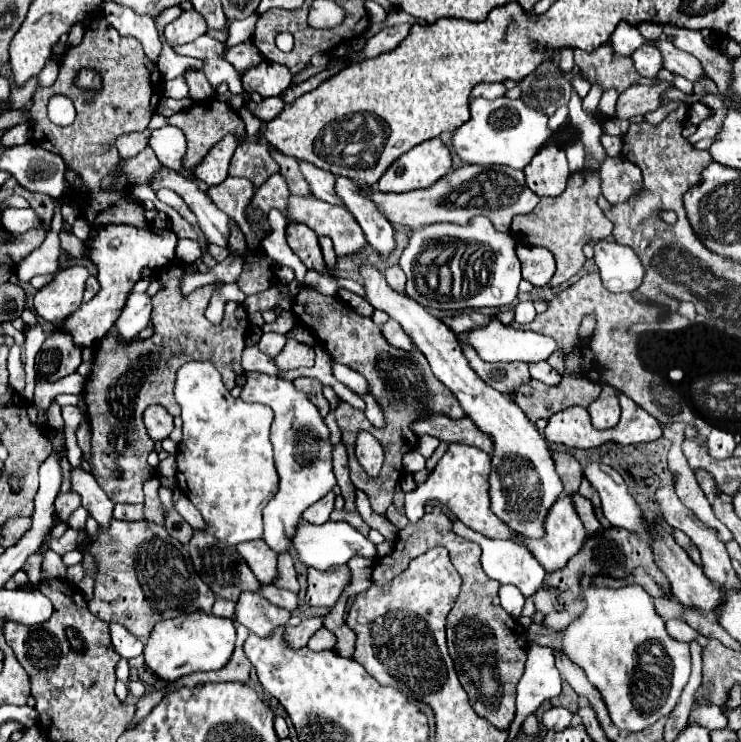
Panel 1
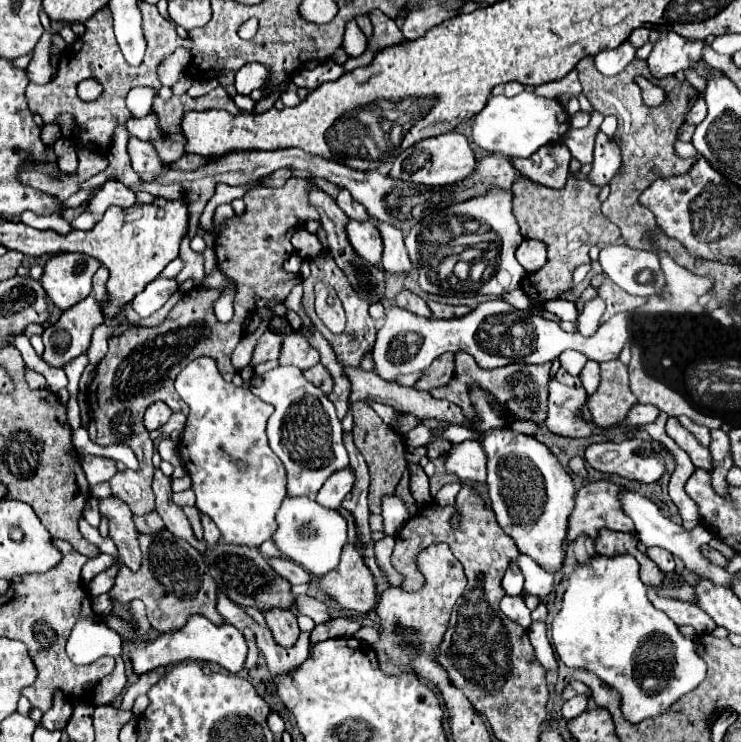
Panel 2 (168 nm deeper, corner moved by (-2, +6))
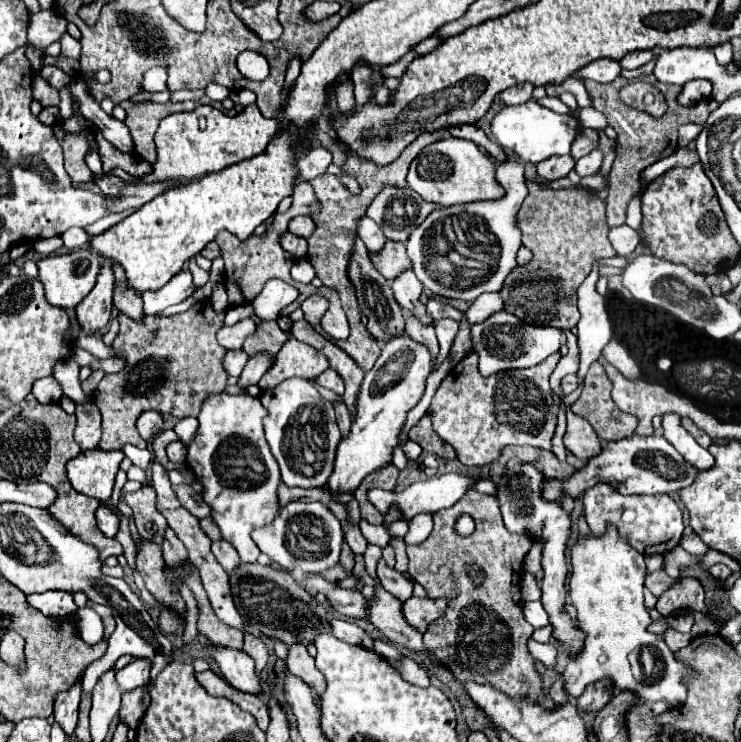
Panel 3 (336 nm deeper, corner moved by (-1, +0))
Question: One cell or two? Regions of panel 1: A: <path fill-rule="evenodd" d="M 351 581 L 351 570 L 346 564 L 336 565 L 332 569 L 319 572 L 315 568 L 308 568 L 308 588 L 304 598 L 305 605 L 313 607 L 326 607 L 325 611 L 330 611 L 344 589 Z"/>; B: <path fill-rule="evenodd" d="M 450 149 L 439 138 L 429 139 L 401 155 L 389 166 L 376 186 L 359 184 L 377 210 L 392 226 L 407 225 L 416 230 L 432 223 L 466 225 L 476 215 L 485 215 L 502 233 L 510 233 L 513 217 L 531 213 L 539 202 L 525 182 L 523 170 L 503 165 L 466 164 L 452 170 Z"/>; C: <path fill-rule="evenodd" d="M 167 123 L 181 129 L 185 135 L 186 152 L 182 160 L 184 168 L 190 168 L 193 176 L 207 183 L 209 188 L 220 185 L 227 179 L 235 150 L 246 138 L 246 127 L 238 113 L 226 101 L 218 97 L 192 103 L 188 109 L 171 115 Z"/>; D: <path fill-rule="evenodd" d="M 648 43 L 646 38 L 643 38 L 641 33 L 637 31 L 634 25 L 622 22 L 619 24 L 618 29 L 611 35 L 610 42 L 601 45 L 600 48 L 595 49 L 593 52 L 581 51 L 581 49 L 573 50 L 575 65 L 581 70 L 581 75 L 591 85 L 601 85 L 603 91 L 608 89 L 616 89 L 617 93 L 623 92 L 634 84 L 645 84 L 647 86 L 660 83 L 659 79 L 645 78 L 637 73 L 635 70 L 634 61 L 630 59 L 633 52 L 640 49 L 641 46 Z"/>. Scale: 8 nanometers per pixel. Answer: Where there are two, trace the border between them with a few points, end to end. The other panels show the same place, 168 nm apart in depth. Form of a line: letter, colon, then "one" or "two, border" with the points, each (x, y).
A: one
B: two, border (451, 169), (424, 188), (402, 192), (384, 192), (375, 187)
C: two, border (240, 142), (233, 133), (226, 134), (202, 157), (199, 163), (190, 168)
D: two, border (610, 42), (612, 52), (615, 55), (627, 56), (629, 58)

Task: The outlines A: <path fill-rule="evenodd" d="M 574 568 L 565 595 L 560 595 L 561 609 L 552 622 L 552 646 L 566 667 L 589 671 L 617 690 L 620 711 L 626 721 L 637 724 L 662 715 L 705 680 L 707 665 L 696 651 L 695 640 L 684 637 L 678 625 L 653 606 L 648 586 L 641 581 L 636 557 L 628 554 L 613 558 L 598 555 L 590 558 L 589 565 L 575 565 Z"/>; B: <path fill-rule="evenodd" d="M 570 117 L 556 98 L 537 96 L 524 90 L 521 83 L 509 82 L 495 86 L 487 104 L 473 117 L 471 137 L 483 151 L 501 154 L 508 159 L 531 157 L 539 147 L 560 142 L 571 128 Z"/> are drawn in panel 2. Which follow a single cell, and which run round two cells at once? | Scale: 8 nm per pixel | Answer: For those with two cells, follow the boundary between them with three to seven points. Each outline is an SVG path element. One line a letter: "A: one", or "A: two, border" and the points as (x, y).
A: one
B: two, border (524, 90), (512, 96), (501, 93), (491, 95)

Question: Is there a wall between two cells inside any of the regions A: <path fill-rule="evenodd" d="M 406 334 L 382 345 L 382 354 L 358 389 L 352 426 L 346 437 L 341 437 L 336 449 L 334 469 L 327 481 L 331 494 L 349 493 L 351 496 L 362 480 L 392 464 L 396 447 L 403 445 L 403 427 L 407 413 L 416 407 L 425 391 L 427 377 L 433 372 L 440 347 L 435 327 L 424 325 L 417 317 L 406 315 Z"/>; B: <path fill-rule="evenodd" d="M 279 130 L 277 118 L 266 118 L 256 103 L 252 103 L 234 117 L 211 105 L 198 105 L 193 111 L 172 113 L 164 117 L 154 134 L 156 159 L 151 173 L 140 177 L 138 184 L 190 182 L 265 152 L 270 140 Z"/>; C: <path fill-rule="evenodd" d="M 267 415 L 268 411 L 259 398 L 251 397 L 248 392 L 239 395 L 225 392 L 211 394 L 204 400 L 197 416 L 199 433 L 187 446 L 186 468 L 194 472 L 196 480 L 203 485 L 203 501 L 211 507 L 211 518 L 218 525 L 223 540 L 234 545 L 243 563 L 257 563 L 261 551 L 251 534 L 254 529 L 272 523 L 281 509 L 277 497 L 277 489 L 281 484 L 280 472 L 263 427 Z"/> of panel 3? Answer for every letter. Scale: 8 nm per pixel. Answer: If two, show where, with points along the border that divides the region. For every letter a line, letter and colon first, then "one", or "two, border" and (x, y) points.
A: two, border (406, 334), (428, 349), (430, 372)
B: one
C: one

